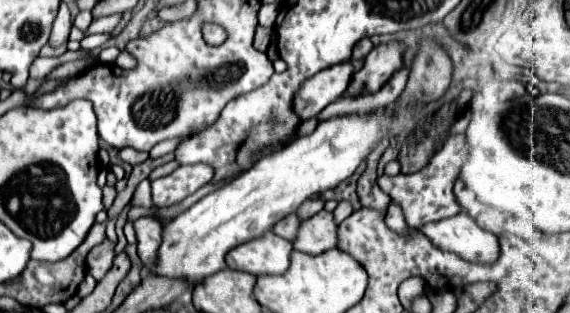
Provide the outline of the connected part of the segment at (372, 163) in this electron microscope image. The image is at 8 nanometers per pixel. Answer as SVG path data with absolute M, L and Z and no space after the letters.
M388 140L386 144L380 144L378 150L370 152L370 156L366 158L366 170L364 174L360 176L358 180L358 200L362 204L362 208L370 208L370 210L378 210L378 212L386 212L388 210L388 204L390 204L390 198L378 188L376 184L376 168L378 168L378 160L382 156L382 152L388 148Z

